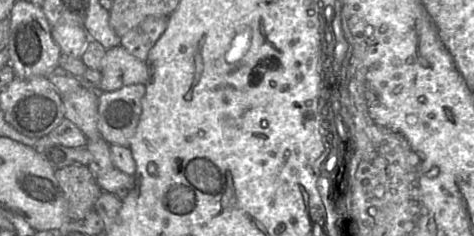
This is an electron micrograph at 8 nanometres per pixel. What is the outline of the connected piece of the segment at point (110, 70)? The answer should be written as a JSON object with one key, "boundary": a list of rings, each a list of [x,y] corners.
{"boundary":[[[122,45],[107,49],[101,67],[100,92],[133,84],[146,84],[150,70],[146,61],[130,54]]]}

